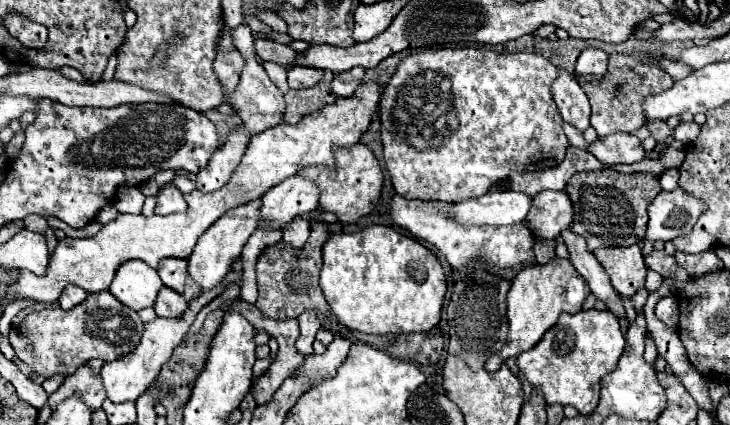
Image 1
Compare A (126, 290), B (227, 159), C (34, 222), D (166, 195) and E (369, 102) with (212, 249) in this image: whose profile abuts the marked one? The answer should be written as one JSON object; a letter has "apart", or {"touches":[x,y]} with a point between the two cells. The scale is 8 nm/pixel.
{"A":"apart","B":"apart","C":"apart","D":"apart","E":{"touches":[218,219]}}

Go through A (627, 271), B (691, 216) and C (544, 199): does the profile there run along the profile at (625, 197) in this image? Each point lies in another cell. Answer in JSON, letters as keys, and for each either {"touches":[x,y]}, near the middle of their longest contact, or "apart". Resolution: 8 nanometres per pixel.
{"A":{"touches":[616,246]},"B":{"touches":[648,213]},"C":{"touches":[571,205]}}

